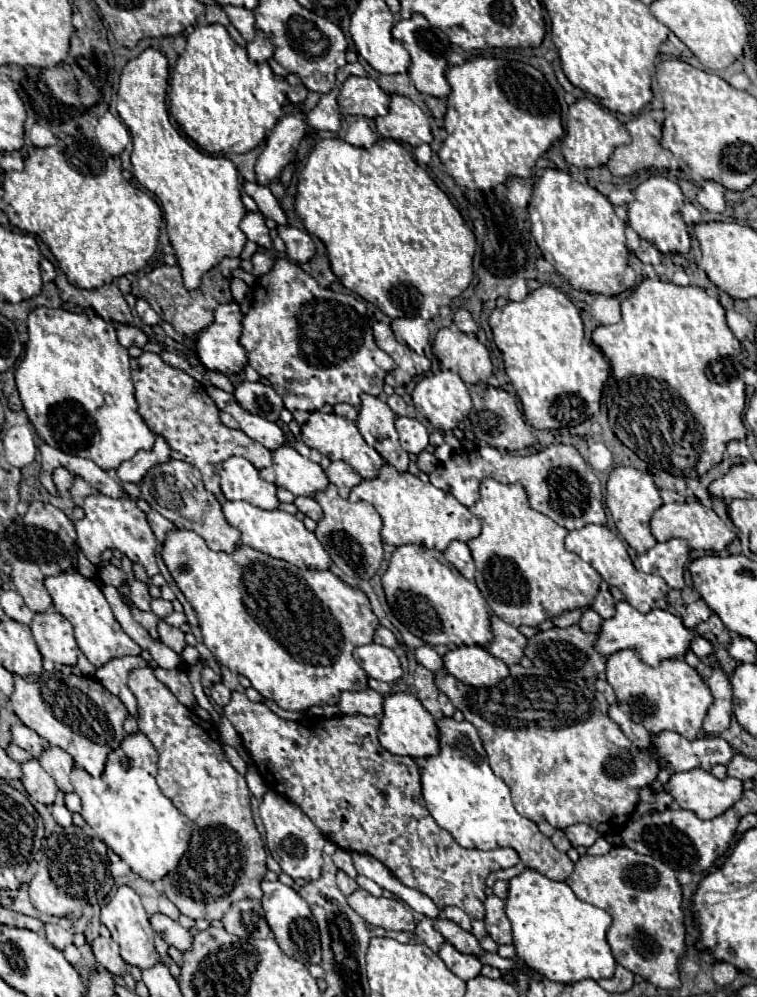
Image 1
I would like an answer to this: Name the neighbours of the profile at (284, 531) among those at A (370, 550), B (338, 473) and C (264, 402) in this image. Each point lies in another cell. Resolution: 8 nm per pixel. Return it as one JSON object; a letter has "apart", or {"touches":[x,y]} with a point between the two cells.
{"A":{"touches":[322,547]},"B":"apart","C":"apart"}

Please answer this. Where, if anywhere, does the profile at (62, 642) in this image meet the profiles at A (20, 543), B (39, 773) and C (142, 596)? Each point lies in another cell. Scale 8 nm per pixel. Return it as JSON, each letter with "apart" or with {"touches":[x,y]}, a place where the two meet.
{"A":{"touches":[43,610]},"B":"apart","C":"apart"}

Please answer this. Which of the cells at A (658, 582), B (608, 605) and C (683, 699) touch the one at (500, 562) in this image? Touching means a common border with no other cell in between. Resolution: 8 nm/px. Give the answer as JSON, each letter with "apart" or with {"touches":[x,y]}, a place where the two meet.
{"A":{"touches":[581,558]},"B":{"touches":[595,598]},"C":"apart"}

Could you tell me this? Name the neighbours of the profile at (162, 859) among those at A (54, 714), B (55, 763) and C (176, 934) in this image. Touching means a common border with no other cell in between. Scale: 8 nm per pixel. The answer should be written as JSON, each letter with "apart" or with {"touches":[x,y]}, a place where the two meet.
{"A":{"touches":[104,763]},"B":{"touches":[70,779]},"C":"apart"}

